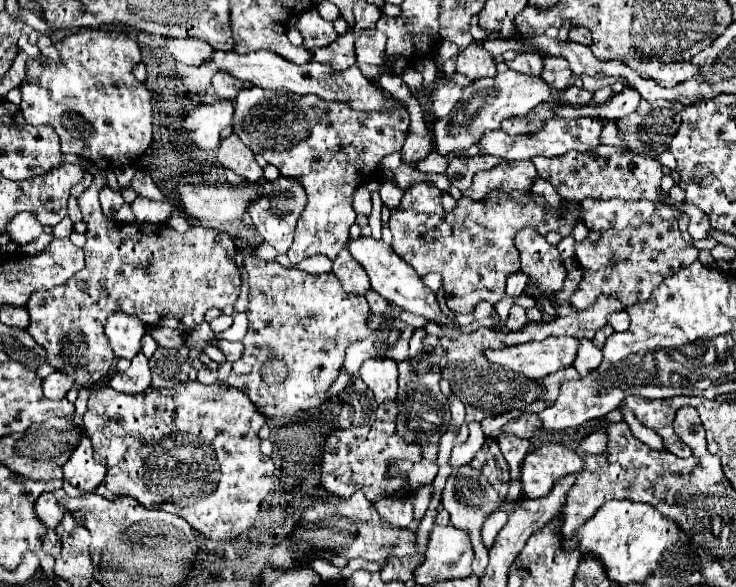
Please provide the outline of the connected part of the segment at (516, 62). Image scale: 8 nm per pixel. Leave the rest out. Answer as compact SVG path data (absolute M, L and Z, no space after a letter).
M523 53L523 55L517 55L515 59L507 61L509 67L517 69L519 73L525 73L525 75L535 75L539 77L541 71L543 71L543 59L535 53Z

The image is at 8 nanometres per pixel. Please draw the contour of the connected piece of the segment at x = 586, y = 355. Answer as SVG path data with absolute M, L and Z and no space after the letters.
M581 339L579 341L579 355L575 357L573 367L579 371L579 375L589 375L599 367L601 359L603 359L603 353L589 339Z

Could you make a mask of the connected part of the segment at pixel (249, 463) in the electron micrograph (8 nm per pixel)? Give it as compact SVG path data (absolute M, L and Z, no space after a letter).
M189 379L187 383L175 385L171 389L147 389L143 393L135 393L135 395L117 393L110 386L104 386L101 389L91 391L87 413L83 415L83 423L85 423L87 435L91 437L95 457L107 467L107 475L105 475L103 483L95 489L95 493L99 493L105 499L117 499L119 495L129 495L145 507L163 509L163 511L169 511L173 515L179 515L181 519L187 519L187 523L191 523L195 531L199 531L201 535L209 535L213 539L217 537L217 541L231 541L237 535L241 535L243 531L247 531L249 527L253 527L253 523L257 519L257 511L261 511L263 501L271 493L271 483L275 483L275 463L259 451L257 431L263 425L263 417L259 415L257 407L251 403L251 399L243 391L227 389L227 383L221 383L221 381L215 381L211 385L203 385L197 379Z

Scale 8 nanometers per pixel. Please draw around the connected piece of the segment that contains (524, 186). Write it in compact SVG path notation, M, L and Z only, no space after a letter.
M505 161L489 171L479 171L473 179L473 185L463 191L465 197L481 201L491 191L521 191L529 193L535 181L535 165L531 161Z

